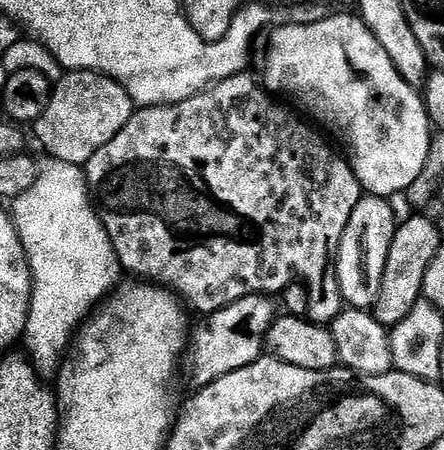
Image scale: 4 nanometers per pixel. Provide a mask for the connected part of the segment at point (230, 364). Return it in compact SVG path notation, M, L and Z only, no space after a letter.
M267 294L232 300L226 308L214 313L212 320L215 321L212 322L211 328L196 334L195 344L199 349L195 352L195 368L203 382L216 380L226 372L232 372L259 359L265 348L264 341L259 341L259 335L262 337L268 331L277 316L275 304L271 300L274 299Z

